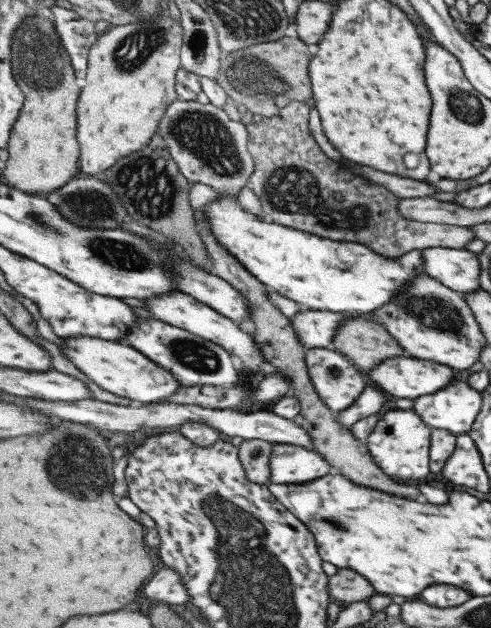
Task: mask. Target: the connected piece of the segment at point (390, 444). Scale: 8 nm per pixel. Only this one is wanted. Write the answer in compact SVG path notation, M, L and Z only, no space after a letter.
M390 409L382 415L366 444L376 464L396 480L424 479L432 471L431 429L413 410Z

